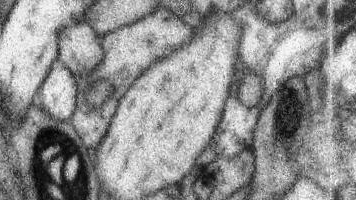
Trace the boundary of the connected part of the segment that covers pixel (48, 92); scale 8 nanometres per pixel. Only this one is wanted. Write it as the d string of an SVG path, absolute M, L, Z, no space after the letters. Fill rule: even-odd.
M58 58L52 63L36 99L50 116L67 121L76 110L79 89L75 74Z

